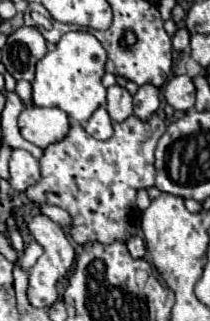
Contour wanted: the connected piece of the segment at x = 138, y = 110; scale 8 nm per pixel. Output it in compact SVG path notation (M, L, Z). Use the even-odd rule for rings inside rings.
M141 86L139 92L133 96L133 116L141 122L149 120L159 108L159 92L153 86Z

